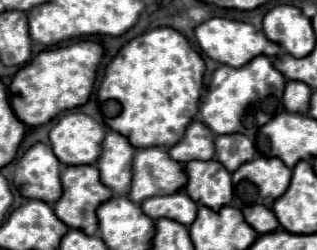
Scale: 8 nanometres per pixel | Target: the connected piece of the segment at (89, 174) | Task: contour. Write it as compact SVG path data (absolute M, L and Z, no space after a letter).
M91 164L89 166L67 166L61 174L61 182L63 182L63 196L59 198L59 202L53 204L57 218L65 222L69 228L83 230L85 234L97 234L95 210L113 196L111 188L103 186L97 166L91 166Z

